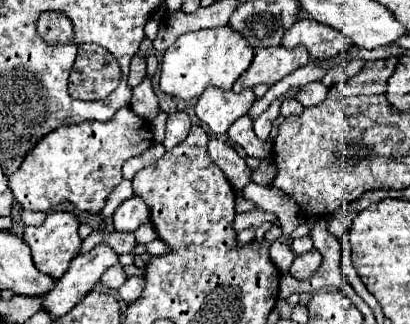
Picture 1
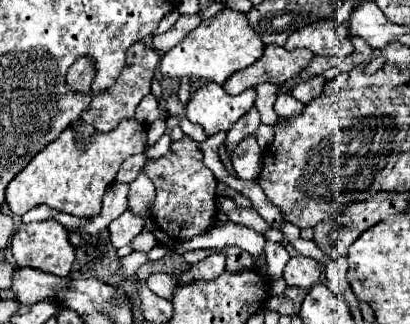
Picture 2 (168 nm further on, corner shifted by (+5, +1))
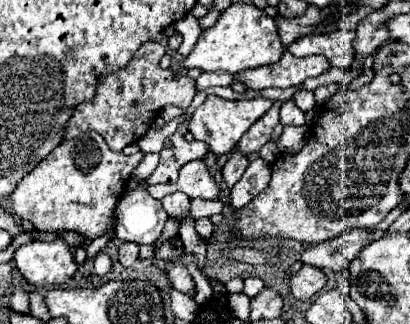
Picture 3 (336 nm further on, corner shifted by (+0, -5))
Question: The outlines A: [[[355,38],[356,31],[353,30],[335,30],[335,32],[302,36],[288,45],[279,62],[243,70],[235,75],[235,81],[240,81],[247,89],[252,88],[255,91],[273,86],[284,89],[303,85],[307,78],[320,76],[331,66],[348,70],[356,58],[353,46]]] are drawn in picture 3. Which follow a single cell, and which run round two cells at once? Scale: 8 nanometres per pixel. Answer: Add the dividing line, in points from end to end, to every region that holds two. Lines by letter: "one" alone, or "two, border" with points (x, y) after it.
A: two, border (286, 51), (290, 51), (297, 56), (321, 54), (331, 65)

